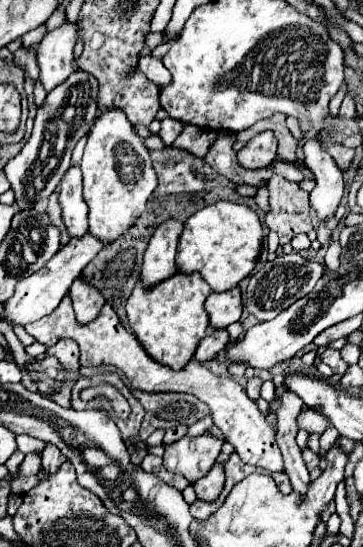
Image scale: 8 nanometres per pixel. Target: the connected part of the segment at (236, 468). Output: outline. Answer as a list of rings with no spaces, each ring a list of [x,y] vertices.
[[[233,453],[231,457],[229,457],[229,461],[225,461],[225,477],[227,477],[227,481],[225,481],[225,489],[223,489],[223,493],[219,495],[219,499],[215,501],[215,503],[223,503],[225,499],[227,499],[227,495],[229,495],[229,491],[233,489],[233,485],[235,483],[239,483],[239,481],[243,481],[245,477],[247,477],[247,473],[267,473],[267,471],[263,471],[263,469],[259,469],[259,467],[251,467],[251,465],[245,465],[243,461],[239,461],[239,457]]]

